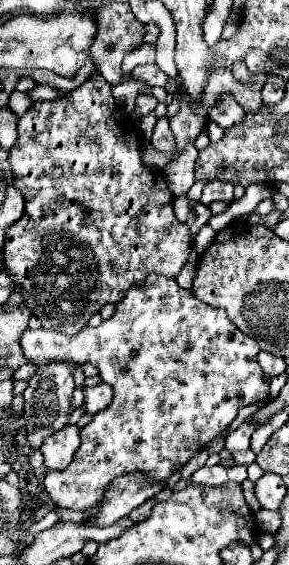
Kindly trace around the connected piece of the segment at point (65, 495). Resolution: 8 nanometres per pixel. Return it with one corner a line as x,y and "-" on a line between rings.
151,273
143,287
129,289
127,297
117,303
117,313
99,327
85,327
77,335
27,329
21,335
21,349
33,365
55,359
91,363
99,369
101,379
113,387
111,405
103,413
93,415
93,421
81,429
81,445
67,469
47,471
43,477
43,487
53,503
73,511
91,509
113,479
133,471
143,471
153,481
167,481
173,471
227,429
243,405
253,405
269,397
269,385
263,381
263,371
257,363
259,345
241,333
223,309
213,309
197,301
175,279
157,273

